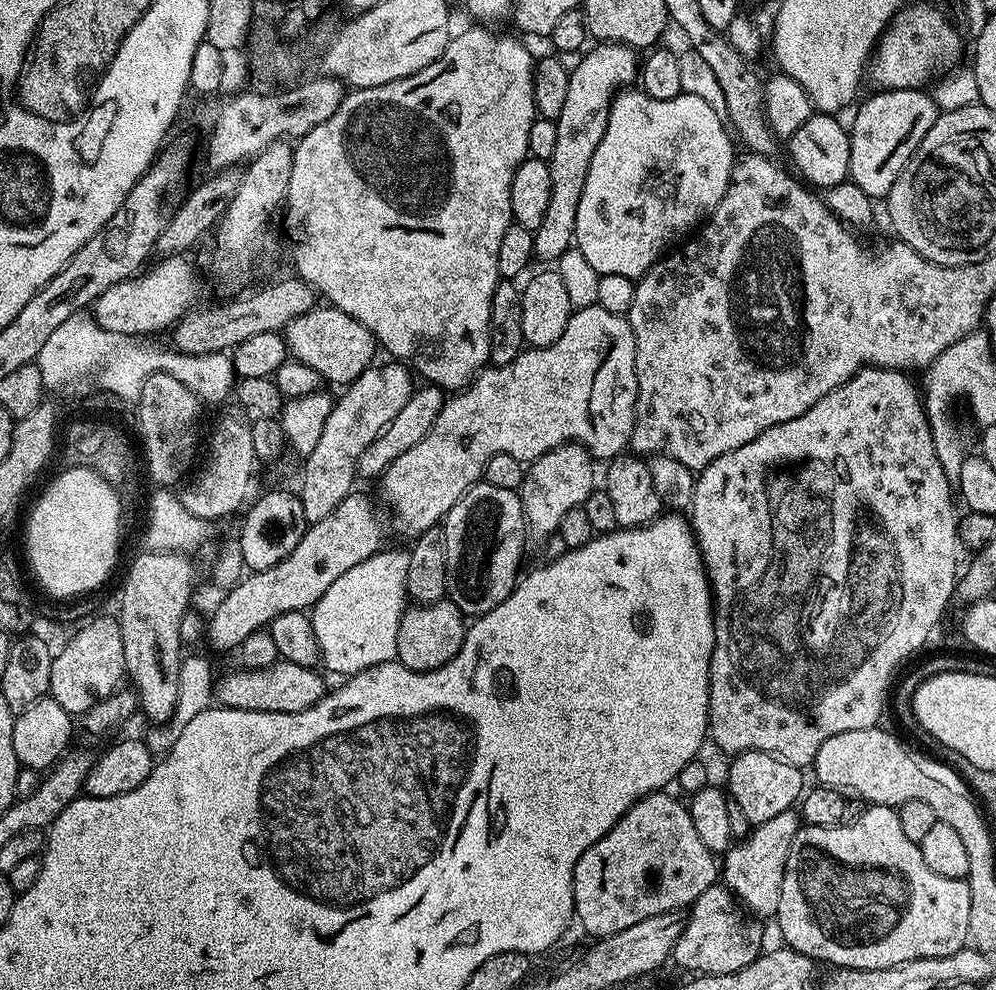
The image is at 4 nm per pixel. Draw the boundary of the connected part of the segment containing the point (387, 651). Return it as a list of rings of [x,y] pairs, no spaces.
[[[376,552],[366,562],[346,570],[311,609],[314,632],[320,647],[323,667],[341,672],[341,677],[355,676],[370,666],[396,660],[398,626],[406,611],[404,583],[408,577],[408,552]]]

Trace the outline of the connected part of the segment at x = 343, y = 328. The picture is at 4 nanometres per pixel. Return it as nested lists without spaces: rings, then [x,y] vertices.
[[[317,306],[302,314],[302,318],[294,318],[294,322],[290,322],[287,328],[283,329],[282,335],[288,344],[291,359],[306,362],[306,366],[318,370],[325,381],[330,380],[334,384],[340,384],[339,386],[351,384],[377,359],[375,356],[376,352],[378,353],[378,345],[372,332],[366,326],[362,326],[362,322],[350,318],[350,314],[331,306]]]

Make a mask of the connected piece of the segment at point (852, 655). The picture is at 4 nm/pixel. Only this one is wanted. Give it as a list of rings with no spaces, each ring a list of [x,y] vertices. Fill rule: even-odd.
[[[869,366],[869,367],[866,367],[866,368],[864,368],[864,369],[863,369],[863,370],[862,370],[862,371],[860,371],[860,373],[859,373],[859,374],[858,374],[858,375],[857,375],[857,376],[852,376],[852,377],[851,377],[851,378],[850,378],[850,379],[848,379],[848,381],[846,381],[846,383],[845,383],[845,384],[843,384],[843,385],[842,385],[842,386],[838,386],[838,387],[837,387],[837,388],[835,388],[835,389],[834,389],[834,390],[830,390],[830,394],[826,394],[826,398],[822,398],[822,399],[821,399],[821,400],[819,400],[819,401],[818,401],[818,402],[814,402],[814,406],[810,406],[810,410],[806,410],[806,414],[802,414],[802,415],[801,415],[801,416],[799,416],[799,417],[798,417],[798,418],[790,418],[790,422],[782,422],[782,423],[781,423],[781,424],[775,424],[775,425],[774,425],[774,426],[773,426],[773,427],[772,427],[772,428],[771,428],[771,429],[770,429],[770,430],[766,430],[766,431],[765,431],[765,432],[763,432],[763,433],[762,433],[762,434],[758,434],[758,438],[754,438],[754,442],[746,442],[746,446],[738,446],[738,450],[730,450],[730,454],[722,454],[722,458],[714,458],[714,462],[710,462],[710,463],[709,463],[709,464],[707,464],[707,465],[706,465],[706,467],[705,467],[705,468],[701,468],[701,469],[699,469],[699,472],[698,472],[698,475],[697,475],[697,476],[696,476],[696,477],[695,477],[695,480],[694,480],[694,494],[693,494],[693,495],[692,495],[692,507],[691,507],[691,509],[690,509],[690,523],[691,523],[691,526],[692,526],[692,531],[693,531],[693,532],[695,532],[695,534],[696,534],[696,544],[697,544],[697,546],[699,546],[699,547],[700,547],[700,553],[701,553],[701,554],[702,554],[702,558],[703,558],[703,559],[704,559],[704,566],[705,566],[705,568],[707,568],[707,569],[708,569],[708,578],[709,578],[709,581],[710,581],[710,583],[711,583],[711,585],[712,585],[712,591],[713,591],[713,593],[714,593],[714,619],[715,619],[715,622],[716,622],[716,645],[715,645],[715,646],[714,646],[714,650],[713,650],[713,651],[712,651],[712,665],[710,665],[710,667],[708,667],[708,677],[709,677],[709,678],[710,678],[710,702],[709,702],[709,703],[708,703],[708,730],[709,730],[709,733],[710,733],[710,740],[711,740],[711,743],[713,743],[713,742],[714,742],[714,743],[716,743],[716,744],[717,744],[717,746],[718,746],[718,747],[720,747],[720,748],[721,748],[721,750],[722,750],[722,751],[724,751],[724,752],[728,752],[728,753],[727,753],[727,754],[739,754],[739,753],[741,753],[741,752],[750,752],[750,751],[754,751],[754,752],[770,752],[770,753],[773,753],[773,754],[775,754],[775,755],[777,755],[777,756],[779,756],[779,757],[780,757],[780,759],[781,759],[781,760],[785,760],[785,762],[787,762],[787,764],[793,764],[793,766],[795,766],[795,767],[796,767],[796,768],[798,768],[798,769],[801,769],[801,770],[804,770],[804,769],[807,769],[807,768],[808,768],[808,767],[809,767],[809,765],[811,765],[811,763],[812,763],[812,759],[813,759],[813,758],[815,758],[815,756],[816,756],[816,755],[817,755],[817,754],[818,754],[818,746],[822,746],[822,742],[826,742],[826,738],[834,738],[834,734],[842,734],[842,733],[843,733],[843,732],[845,732],[845,731],[846,731],[846,730],[862,730],[862,729],[863,729],[863,728],[875,728],[875,727],[877,727],[877,725],[879,725],[879,724],[880,724],[880,723],[881,723],[881,720],[880,720],[880,711],[882,711],[882,710],[883,710],[883,708],[884,708],[884,703],[886,703],[886,704],[888,704],[888,703],[889,703],[889,700],[890,700],[890,689],[891,689],[891,688],[892,688],[892,687],[893,687],[893,684],[894,684],[894,680],[893,680],[893,682],[892,682],[892,675],[894,675],[894,674],[895,674],[895,672],[896,672],[896,671],[898,671],[898,670],[899,670],[899,668],[900,668],[900,663],[902,663],[902,662],[903,662],[903,660],[904,660],[904,659],[906,659],[906,658],[907,658],[907,656],[912,656],[912,655],[914,655],[914,654],[915,654],[915,652],[916,652],[916,651],[918,651],[918,650],[919,650],[919,648],[920,648],[920,647],[922,647],[922,646],[923,646],[923,644],[924,644],[924,643],[926,643],[926,642],[927,642],[927,640],[928,640],[928,635],[930,635],[930,634],[931,634],[931,632],[932,632],[932,631],[934,631],[934,630],[935,630],[935,628],[936,628],[936,623],[938,623],[938,622],[939,622],[939,620],[940,620],[940,619],[942,619],[942,618],[943,618],[943,616],[944,616],[944,611],[946,611],[946,610],[947,610],[947,608],[948,608],[948,603],[950,603],[950,602],[951,602],[951,603],[953,603],[953,600],[954,600],[954,597],[955,597],[955,595],[956,595],[956,581],[957,581],[957,579],[958,579],[958,568],[957,568],[957,572],[956,572],[956,547],[958,547],[958,546],[959,546],[959,547],[961,547],[961,544],[962,544],[962,541],[961,541],[961,539],[960,539],[960,537],[959,537],[959,535],[958,535],[958,511],[957,511],[957,512],[956,512],[956,504],[957,504],[957,508],[958,508],[958,500],[957,500],[957,497],[956,497],[956,496],[955,496],[955,495],[954,495],[954,484],[953,484],[953,481],[952,481],[952,480],[951,480],[951,479],[950,479],[950,477],[948,477],[948,475],[947,475],[947,474],[945,474],[945,472],[944,472],[944,471],[943,471],[943,470],[942,470],[942,462],[938,462],[938,454],[937,454],[937,453],[936,453],[936,451],[935,451],[935,450],[934,450],[934,438],[933,438],[933,437],[932,437],[932,428],[931,428],[931,427],[930,427],[930,426],[929,426],[929,424],[928,424],[928,414],[927,414],[927,411],[926,411],[926,404],[925,404],[925,401],[924,401],[924,400],[923,400],[923,399],[922,399],[922,396],[921,396],[921,393],[920,393],[920,392],[919,392],[919,391],[918,391],[918,388],[917,388],[917,385],[916,385],[916,388],[915,388],[915,386],[914,386],[914,385],[912,385],[912,384],[911,384],[911,382],[910,382],[910,381],[908,381],[908,380],[907,380],[907,378],[906,378],[906,377],[904,377],[904,376],[907,376],[907,375],[905,375],[905,373],[904,373],[904,372],[903,372],[903,371],[900,371],[900,370],[897,370],[897,369],[894,369],[894,368],[874,368],[874,367],[871,367],[871,366]]]

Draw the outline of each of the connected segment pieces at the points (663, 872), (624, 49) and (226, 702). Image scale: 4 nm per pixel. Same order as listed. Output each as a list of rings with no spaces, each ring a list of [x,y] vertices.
[[[661,790],[644,796],[634,806],[630,806],[628,813],[601,840],[594,842],[594,846],[590,846],[590,850],[586,850],[586,854],[582,854],[582,858],[578,858],[572,879],[572,897],[576,907],[574,916],[578,924],[581,924],[592,935],[592,938],[618,934],[618,930],[626,930],[626,926],[635,926],[638,922],[642,922],[642,918],[654,918],[654,914],[687,909],[698,898],[698,894],[702,894],[702,890],[706,890],[710,885],[717,883],[717,857],[703,844],[702,838],[698,838],[698,834],[694,831],[694,822],[690,822],[687,803],[683,799],[681,801],[675,800],[674,797],[667,796],[668,794],[667,791]]]
[[[600,42],[595,46],[597,48],[589,47],[579,57],[581,60],[576,68],[574,64],[569,71],[570,90],[566,90],[566,106],[562,106],[562,114],[555,121],[558,143],[554,146],[552,159],[548,161],[552,179],[550,206],[546,206],[546,218],[542,218],[542,226],[538,226],[534,233],[534,256],[537,261],[559,261],[562,253],[573,247],[578,202],[582,202],[582,190],[586,186],[586,174],[590,170],[594,150],[598,150],[598,142],[602,142],[602,134],[606,134],[612,101],[638,76],[637,49],[619,42]]]
[[[277,659],[268,668],[249,668],[228,672],[214,684],[214,700],[219,707],[251,712],[297,712],[314,706],[326,694],[324,680],[316,668],[298,666]]]

